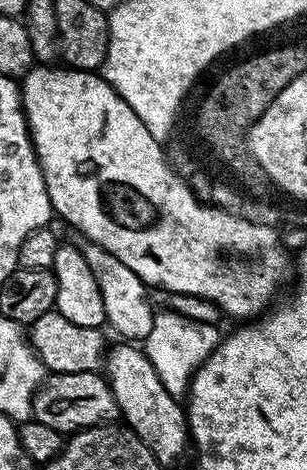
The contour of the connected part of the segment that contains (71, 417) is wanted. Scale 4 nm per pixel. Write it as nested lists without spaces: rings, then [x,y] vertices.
[[[97,371],[47,374],[34,392],[32,409],[34,410],[32,418],[40,421],[40,425],[48,425],[66,437],[89,427],[113,424],[120,415],[110,382],[107,381],[105,374]]]

